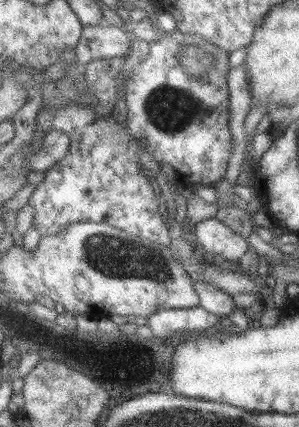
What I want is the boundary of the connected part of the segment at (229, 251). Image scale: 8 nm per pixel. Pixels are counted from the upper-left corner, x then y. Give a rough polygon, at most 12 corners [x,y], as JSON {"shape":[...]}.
{"shape":[[216,217],[195,225],[207,256],[239,260],[251,248]]}

